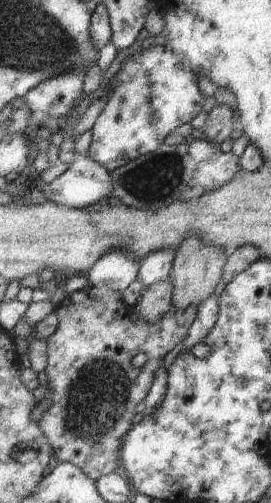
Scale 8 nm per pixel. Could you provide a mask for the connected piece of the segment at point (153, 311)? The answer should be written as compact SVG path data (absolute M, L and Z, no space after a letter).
M170 278L149 286L142 292L135 313L149 323L157 323L173 305L174 283Z

